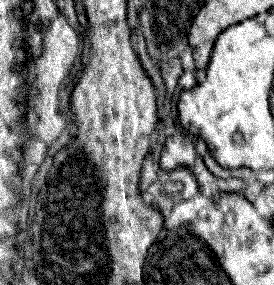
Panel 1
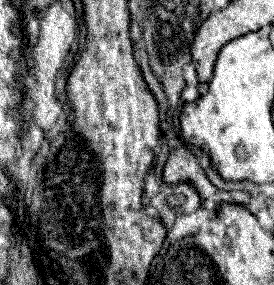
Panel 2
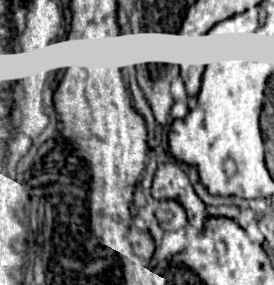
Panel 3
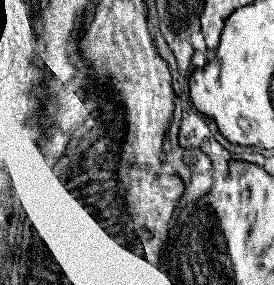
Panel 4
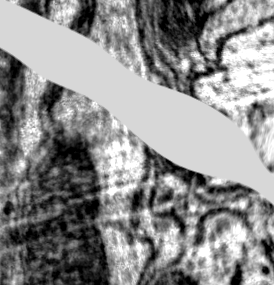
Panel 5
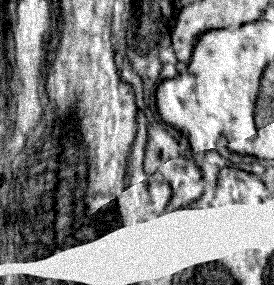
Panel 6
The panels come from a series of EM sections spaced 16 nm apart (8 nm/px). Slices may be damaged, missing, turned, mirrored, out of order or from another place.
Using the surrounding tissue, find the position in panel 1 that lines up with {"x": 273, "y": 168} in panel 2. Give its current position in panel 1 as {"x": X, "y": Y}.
{"x": 270, "y": 155}

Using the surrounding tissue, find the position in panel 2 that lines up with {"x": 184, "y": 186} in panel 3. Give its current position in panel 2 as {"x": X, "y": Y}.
{"x": 195, "y": 170}

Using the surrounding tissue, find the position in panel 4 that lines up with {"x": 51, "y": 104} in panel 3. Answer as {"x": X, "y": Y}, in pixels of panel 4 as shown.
{"x": 77, "y": 52}

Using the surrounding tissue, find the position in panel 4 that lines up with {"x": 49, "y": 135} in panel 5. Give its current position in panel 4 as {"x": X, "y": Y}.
{"x": 78, "y": 69}

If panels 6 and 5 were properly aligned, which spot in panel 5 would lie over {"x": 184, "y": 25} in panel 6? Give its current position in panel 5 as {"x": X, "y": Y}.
{"x": 208, "y": 32}

